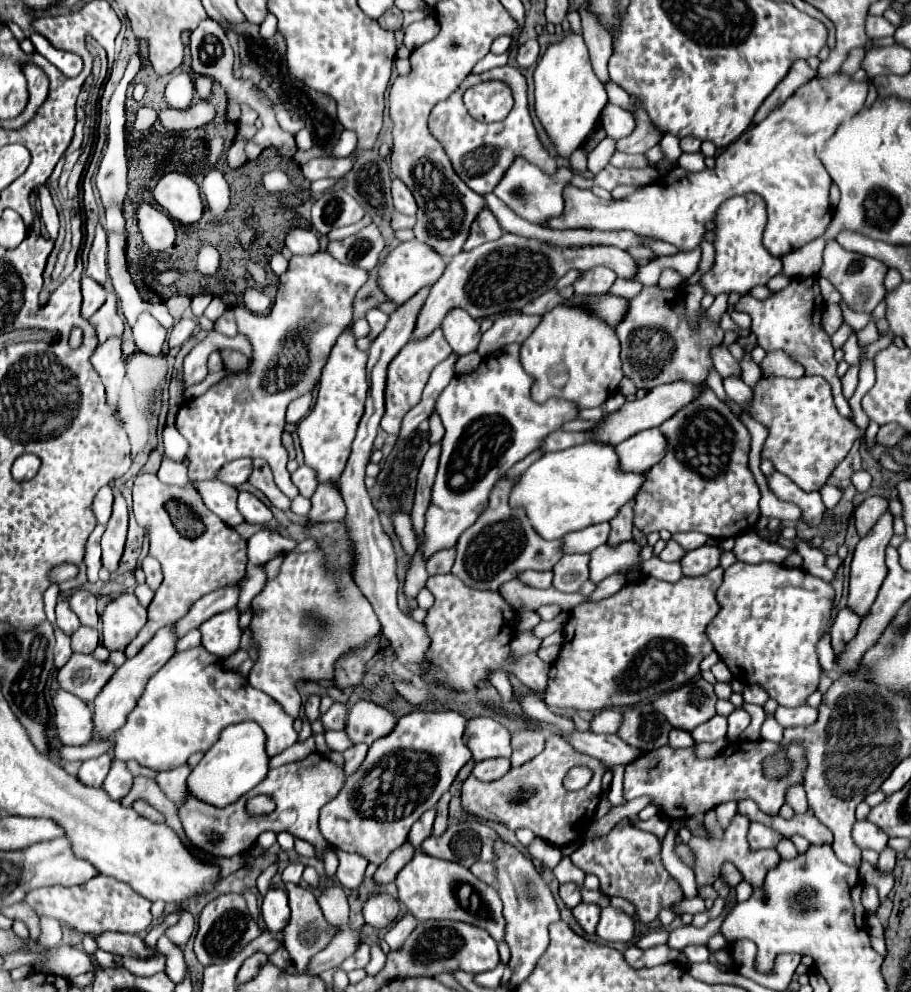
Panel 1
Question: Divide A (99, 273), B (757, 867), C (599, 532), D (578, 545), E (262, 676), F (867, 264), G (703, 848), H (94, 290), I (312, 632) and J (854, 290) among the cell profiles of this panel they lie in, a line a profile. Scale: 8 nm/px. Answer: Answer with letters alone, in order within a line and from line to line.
A
B G
C D
E I
F J
H

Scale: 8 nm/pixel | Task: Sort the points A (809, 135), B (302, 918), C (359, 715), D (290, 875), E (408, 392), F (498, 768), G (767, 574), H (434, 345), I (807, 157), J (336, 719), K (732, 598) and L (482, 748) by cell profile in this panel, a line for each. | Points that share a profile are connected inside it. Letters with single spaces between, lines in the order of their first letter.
A I
B
C
D
E H
F
G K
J
L

